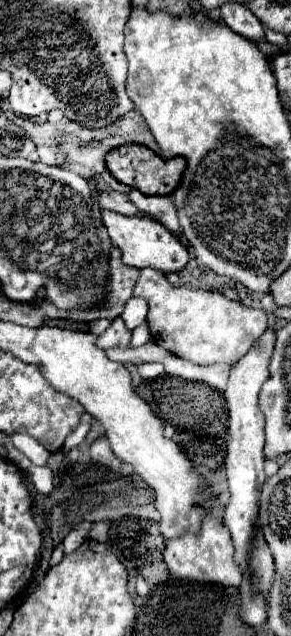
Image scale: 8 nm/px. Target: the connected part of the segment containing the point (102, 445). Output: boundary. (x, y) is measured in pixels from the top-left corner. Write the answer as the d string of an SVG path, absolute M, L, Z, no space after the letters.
M98 437L98 439L90 445L90 455L92 455L92 461L110 467L110 469L116 471L116 473L122 473L122 475L132 473L130 465L122 463L122 461L114 455L114 451L112 451L112 447L108 445L108 439L106 439L106 437Z

